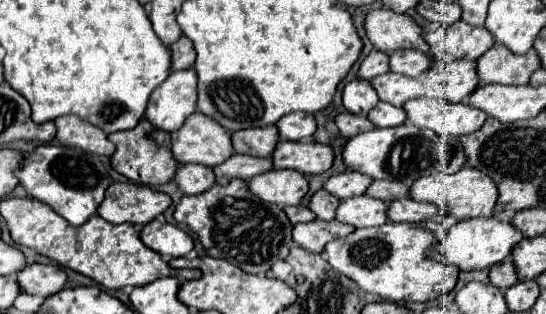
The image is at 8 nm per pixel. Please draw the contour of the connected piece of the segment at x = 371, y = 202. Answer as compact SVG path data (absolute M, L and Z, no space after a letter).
M355 196L341 200L337 208L337 220L355 228L381 226L387 222L387 204L369 196Z

